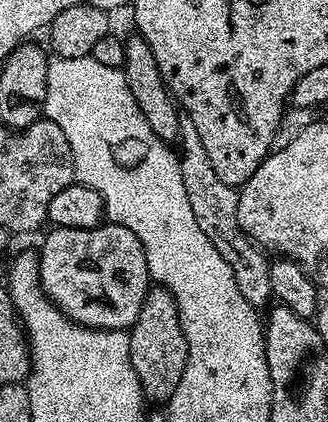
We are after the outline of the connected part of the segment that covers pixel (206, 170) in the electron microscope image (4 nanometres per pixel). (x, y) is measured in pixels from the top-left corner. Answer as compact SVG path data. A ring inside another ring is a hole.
M181 113L180 116L180 138L182 143L184 142L184 154L182 150L179 155L182 184L186 184L186 196L190 196L190 208L194 208L194 216L198 216L198 224L202 224L202 232L210 236L210 244L214 244L214 248L222 252L222 260L230 264L230 272L234 272L234 281L238 283L238 292L242 292L249 306L267 307L273 301L269 259L265 251L248 238L238 224L240 195L237 187L226 184L226 180L222 180L218 172L214 172L214 164L210 164L210 156L206 156L206 148L202 148L202 136L198 136L198 128L194 128L194 120L190 120L190 116L186 113Z

